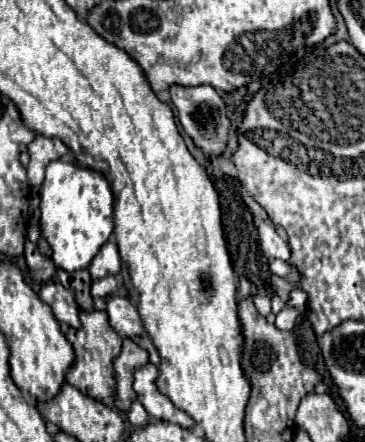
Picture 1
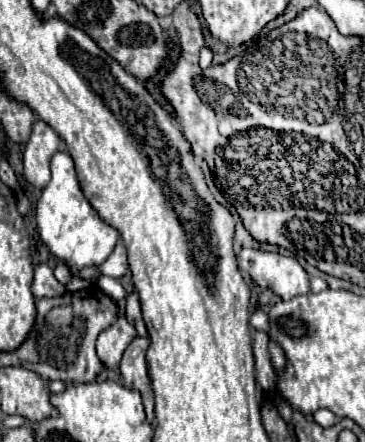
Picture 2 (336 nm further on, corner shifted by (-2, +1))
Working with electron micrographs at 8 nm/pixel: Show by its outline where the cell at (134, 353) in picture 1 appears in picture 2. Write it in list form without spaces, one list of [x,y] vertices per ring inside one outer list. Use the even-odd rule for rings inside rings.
[[[120,317],[114,325],[110,325],[108,329],[104,329],[100,335],[98,335],[98,341],[96,341],[96,353],[100,357],[100,361],[110,367],[110,369],[116,369],[120,359],[122,359],[122,353],[124,349],[130,345],[130,341],[136,337],[136,331],[134,331],[134,325],[130,325],[126,321],[126,317]]]

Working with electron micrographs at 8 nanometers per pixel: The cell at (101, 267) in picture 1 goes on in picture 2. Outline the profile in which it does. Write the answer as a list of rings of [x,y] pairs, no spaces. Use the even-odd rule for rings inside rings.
[[[122,239],[118,241],[118,245],[114,247],[112,255],[100,265],[100,271],[102,275],[108,275],[108,277],[114,277],[114,279],[120,279],[126,271],[128,271],[128,261],[126,261],[126,247],[122,243]]]

